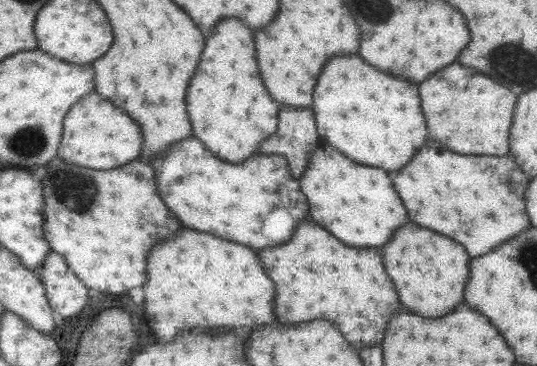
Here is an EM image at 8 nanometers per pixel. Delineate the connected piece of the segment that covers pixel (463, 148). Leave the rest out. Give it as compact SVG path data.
M451 63L445 71L437 71L429 77L418 86L421 87L421 99L425 99L425 115L429 115L433 139L453 147L453 151L461 155L509 153L509 127L513 121L515 95L507 87L459 63Z

